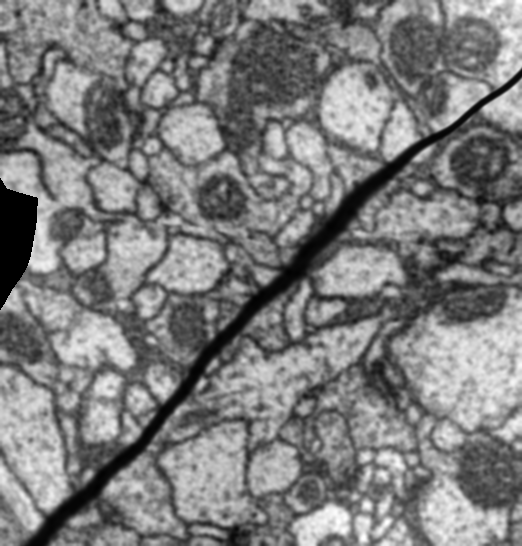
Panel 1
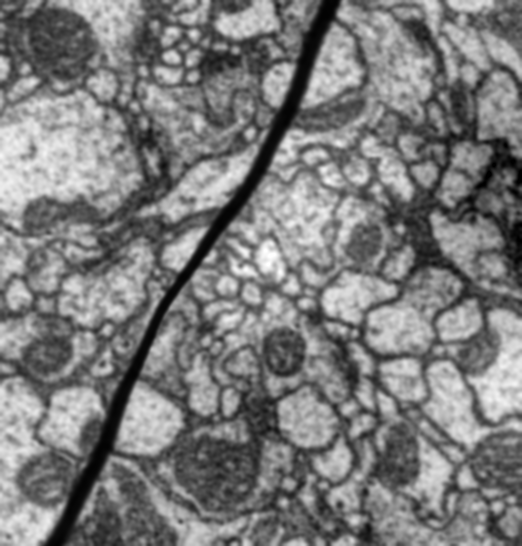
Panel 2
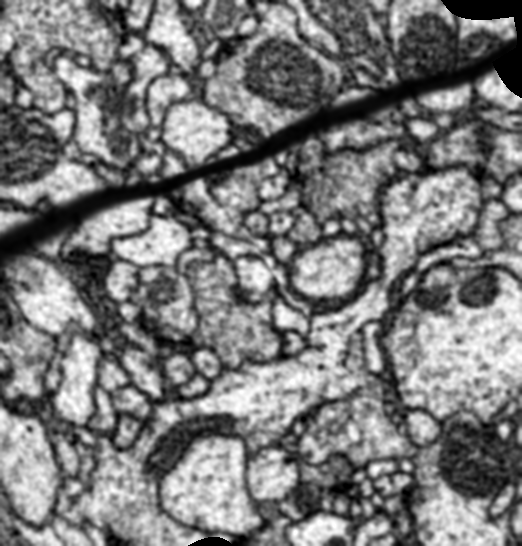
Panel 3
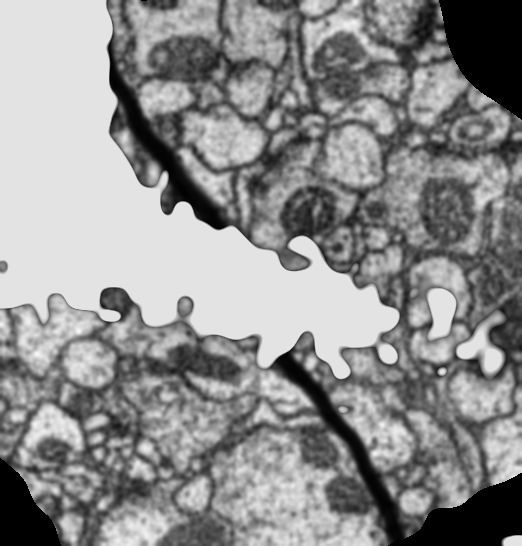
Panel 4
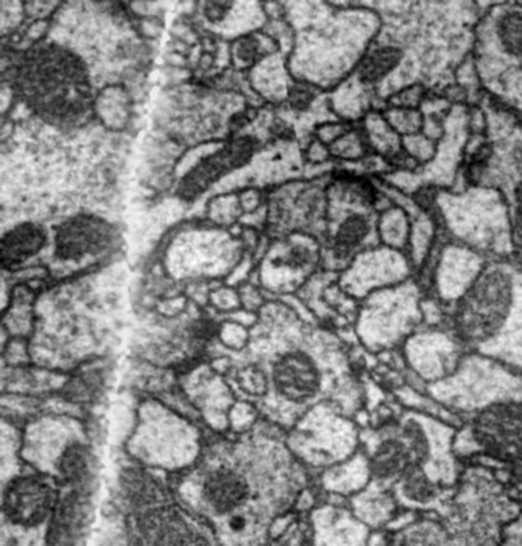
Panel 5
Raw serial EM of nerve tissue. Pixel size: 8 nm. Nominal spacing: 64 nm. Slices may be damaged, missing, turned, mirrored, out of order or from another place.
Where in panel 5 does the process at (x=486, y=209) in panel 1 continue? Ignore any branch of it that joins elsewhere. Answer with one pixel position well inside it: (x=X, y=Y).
(x=15, y=353)

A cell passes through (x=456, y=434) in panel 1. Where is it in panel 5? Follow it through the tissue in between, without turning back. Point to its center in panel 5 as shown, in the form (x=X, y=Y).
(x=111, y=106)

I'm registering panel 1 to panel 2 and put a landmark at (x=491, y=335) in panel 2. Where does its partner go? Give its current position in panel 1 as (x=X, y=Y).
(x=52, y=250)

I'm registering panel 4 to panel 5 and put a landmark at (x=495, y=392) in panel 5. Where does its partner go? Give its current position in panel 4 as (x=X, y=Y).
(x=250, y=5)

